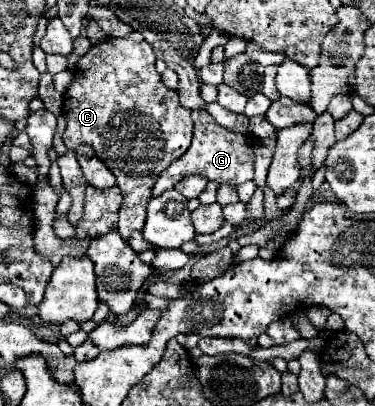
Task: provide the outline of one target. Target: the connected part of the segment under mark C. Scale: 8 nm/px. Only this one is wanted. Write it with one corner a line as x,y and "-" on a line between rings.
130,33
126,37
106,37
104,41
92,45
90,51
78,61
74,69
74,79
64,93
64,143
68,149
76,149
80,143
88,143
90,147
94,147
98,159
102,159
106,167
114,173
116,185
122,191
118,231
124,239
128,239
130,231
142,231
146,205
152,197
152,187
158,175
174,159
184,155
192,141
192,111
184,109
178,101
178,93
162,83
154,61
156,55
142,35

